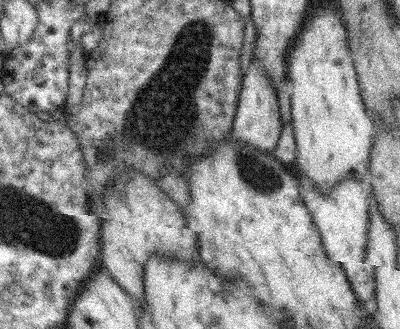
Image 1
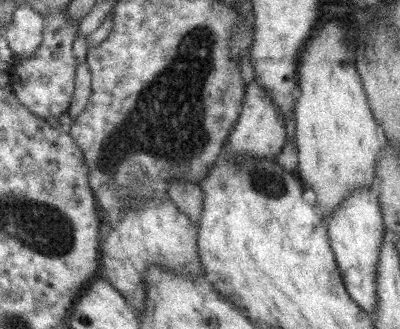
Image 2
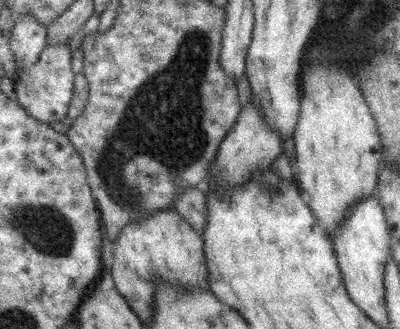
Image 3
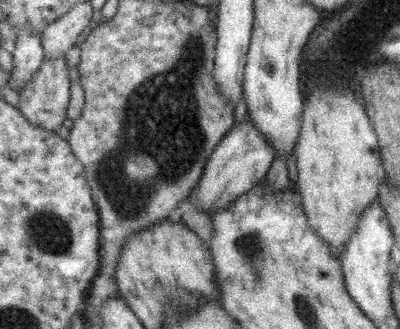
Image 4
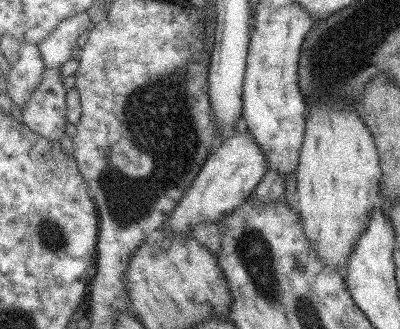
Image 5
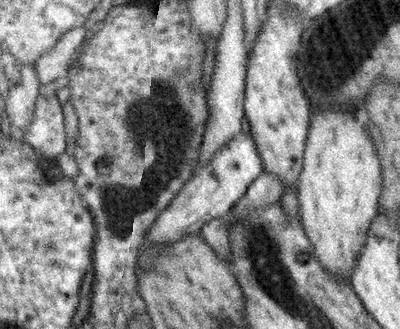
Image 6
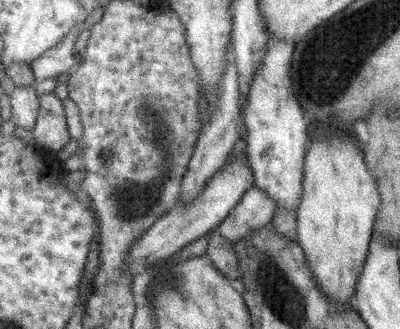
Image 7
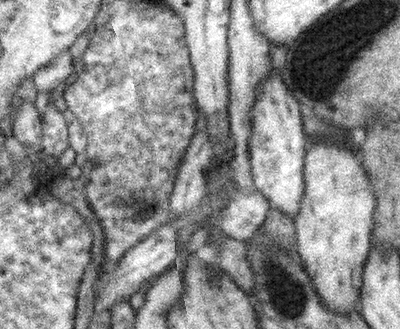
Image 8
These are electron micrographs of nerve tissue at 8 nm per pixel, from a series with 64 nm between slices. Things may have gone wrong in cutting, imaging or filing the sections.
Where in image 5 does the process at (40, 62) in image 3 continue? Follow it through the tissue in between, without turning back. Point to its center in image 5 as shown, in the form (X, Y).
(46, 114)

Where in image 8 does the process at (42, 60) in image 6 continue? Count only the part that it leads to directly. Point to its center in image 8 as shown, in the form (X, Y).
(50, 79)

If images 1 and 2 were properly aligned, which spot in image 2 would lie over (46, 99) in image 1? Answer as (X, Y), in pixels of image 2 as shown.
(52, 100)

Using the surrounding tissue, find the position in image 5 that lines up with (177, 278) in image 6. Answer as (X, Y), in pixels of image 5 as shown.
(175, 287)

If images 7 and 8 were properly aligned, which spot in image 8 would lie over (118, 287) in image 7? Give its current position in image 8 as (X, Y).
(120, 294)

